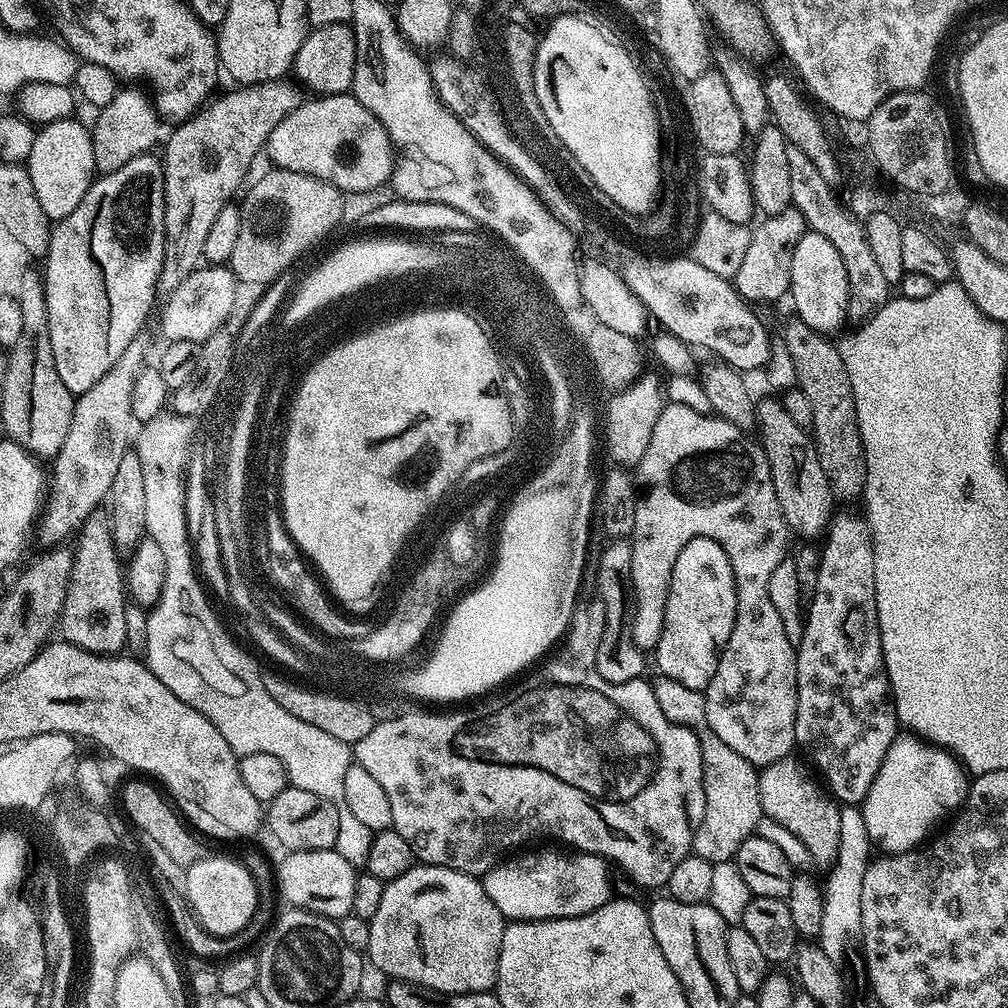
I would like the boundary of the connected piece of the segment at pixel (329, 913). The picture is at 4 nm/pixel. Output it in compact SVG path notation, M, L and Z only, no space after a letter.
M335 850L323 852L288 852L280 868L275 869L275 887L279 895L293 909L302 912L313 912L319 916L339 918L351 913L354 902L354 882L358 872L342 854Z

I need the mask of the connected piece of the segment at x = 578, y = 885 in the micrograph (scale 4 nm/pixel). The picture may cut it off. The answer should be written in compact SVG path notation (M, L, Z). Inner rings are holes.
M528 852L525 856L513 855L511 858L501 859L482 877L485 892L508 922L557 920L590 914L598 910L598 906L602 906L607 900L613 899L612 876L608 873L610 864L603 856L595 856L589 852L576 852L571 855L559 856L556 852Z

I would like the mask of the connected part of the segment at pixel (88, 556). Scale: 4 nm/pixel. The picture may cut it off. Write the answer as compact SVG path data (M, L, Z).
M95 510L80 525L75 540L66 602L58 621L59 635L87 652L119 653L125 647L126 638L126 576L114 546L112 523L103 511Z

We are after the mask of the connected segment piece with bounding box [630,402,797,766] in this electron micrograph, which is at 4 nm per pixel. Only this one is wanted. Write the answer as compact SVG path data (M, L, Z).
M665 403L662 414L658 418L658 426L654 426L654 434L650 434L650 446L646 446L646 454L642 454L640 463L634 469L634 480L638 485L636 498L636 509L634 510L634 526L630 537L632 553L630 554L630 578L632 586L630 589L630 635L633 644L641 650L655 649L658 638L664 629L664 607L668 597L668 574L670 562L678 558L682 546L690 542L695 536L714 538L722 550L726 550L726 558L730 558L730 570L733 574L733 584L736 587L736 617L734 626L730 630L730 638L724 643L724 651L720 654L718 670L714 678L710 678L707 688L704 689L704 705L706 706L706 718L708 728L734 750L734 754L742 754L746 762L757 766L772 764L784 757L797 747L796 735L794 734L794 718L796 717L796 649L790 642L786 630L782 626L782 618L778 618L778 610L774 610L774 602L770 602L770 574L774 574L775 568L789 555L788 539L790 533L788 524L782 518L782 510L778 506L778 494L774 494L774 482L770 478L770 462L766 458L764 449L760 447L755 439L752 440L745 429L734 426L730 422L721 420L715 414L703 416L696 408L688 404Z

